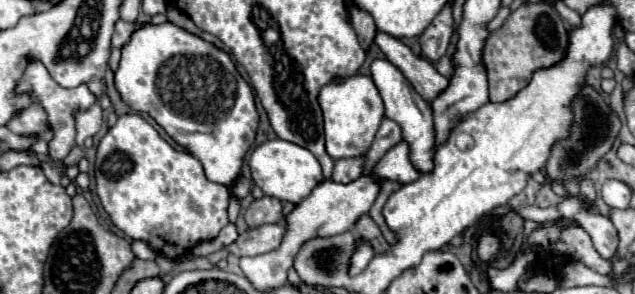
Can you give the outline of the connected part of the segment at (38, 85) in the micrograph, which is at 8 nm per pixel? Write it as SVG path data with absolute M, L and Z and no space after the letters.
M30 61L26 71L24 71L24 77L16 89L18 93L22 91L28 91L32 93L34 101L42 103L42 107L46 109L48 113L48 121L50 121L50 129L54 131L54 139L50 141L50 157L54 159L64 159L68 155L68 151L76 145L74 143L74 137L76 137L76 129L74 129L74 117L72 113L76 109L88 109L92 103L96 103L96 97L90 93L90 89L86 85L80 85L76 89L62 89L60 85L54 83L54 79L48 75L48 71L44 69L44 65L40 61Z

